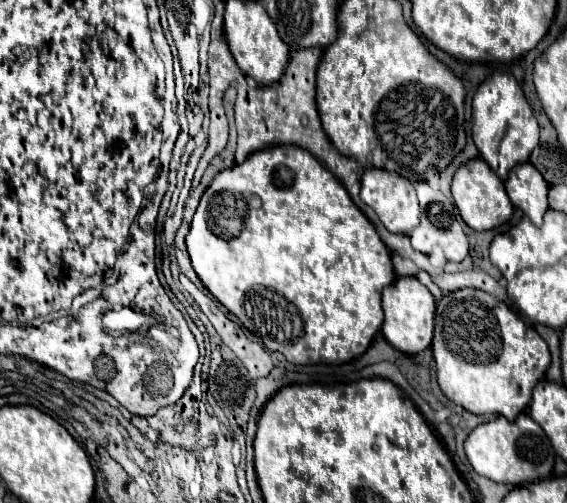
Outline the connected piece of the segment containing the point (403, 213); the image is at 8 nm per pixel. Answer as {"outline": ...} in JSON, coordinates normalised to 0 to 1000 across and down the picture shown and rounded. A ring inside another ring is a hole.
{"outline":[[[646,334],[635,362],[638,362],[638,378],[635,378],[638,402],[649,406],[663,421],[670,441],[688,461],[695,461],[695,465],[723,465],[723,457],[730,457],[730,449],[737,449],[741,417],[737,417],[734,378],[716,354],[709,354],[705,346],[688,346],[681,338]]]}

